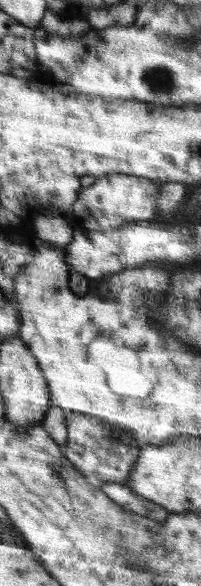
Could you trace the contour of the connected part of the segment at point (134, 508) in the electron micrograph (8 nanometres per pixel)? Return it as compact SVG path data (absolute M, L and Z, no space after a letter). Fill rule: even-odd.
M103 482L100 491L121 505L122 508L147 519L152 519L154 522L161 523L168 518L169 512L163 506L141 499L139 495L133 495L133 491L129 491L129 486L125 483Z

